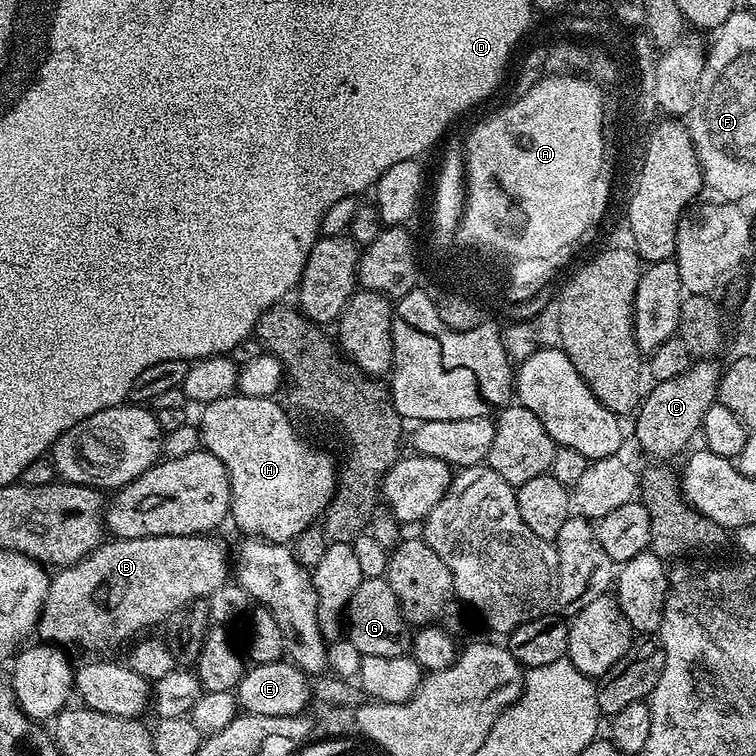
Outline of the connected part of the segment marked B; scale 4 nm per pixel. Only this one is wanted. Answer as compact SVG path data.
M201 534L198 536L147 536L146 538L126 538L117 540L108 538L101 542L88 556L83 557L74 565L61 567L48 582L48 593L44 599L44 605L40 611L40 620L36 624L35 635L41 641L54 644L57 646L69 646L68 644L77 644L80 648L89 648L92 654L104 654L107 648L114 648L123 640L131 641L143 628L152 628L163 625L164 619L174 610L178 610L183 604L188 604L192 600L203 600L218 586L229 583L230 580L230 552L224 549L224 544L212 534Z

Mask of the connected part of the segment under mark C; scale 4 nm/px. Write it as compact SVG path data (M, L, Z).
M712 358L697 359L685 372L678 374L678 378L661 380L653 383L649 392L647 389L634 416L636 440L642 451L657 456L660 459L657 461L668 462L691 442L692 435L695 437L699 433L706 410L718 400L716 388L720 384L722 368L716 362Z

